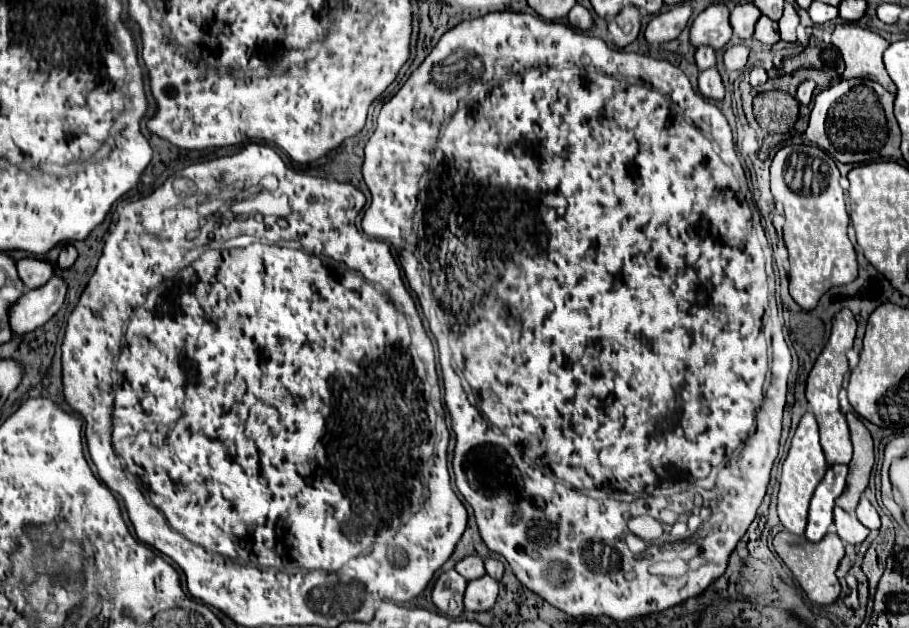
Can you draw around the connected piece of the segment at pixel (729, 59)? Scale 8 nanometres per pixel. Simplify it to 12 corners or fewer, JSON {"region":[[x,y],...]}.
{"region":[[746,45],[728,47],[726,71],[740,71],[748,61]]}

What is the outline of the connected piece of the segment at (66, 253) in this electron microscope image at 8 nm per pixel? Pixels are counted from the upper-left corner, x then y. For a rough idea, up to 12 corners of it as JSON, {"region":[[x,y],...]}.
{"region":[[72,245],[62,247],[60,269],[70,269],[78,253]]}

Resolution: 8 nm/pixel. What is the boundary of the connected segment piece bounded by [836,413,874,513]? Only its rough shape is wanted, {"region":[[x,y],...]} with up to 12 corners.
{"region":[[846,413],[854,457],[846,489],[836,505],[858,507],[874,467],[870,431],[856,413]]}

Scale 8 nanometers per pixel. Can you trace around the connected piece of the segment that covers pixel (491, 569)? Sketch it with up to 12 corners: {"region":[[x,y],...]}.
{"region":[[486,559],[486,573],[500,581],[504,565],[496,559]]}

